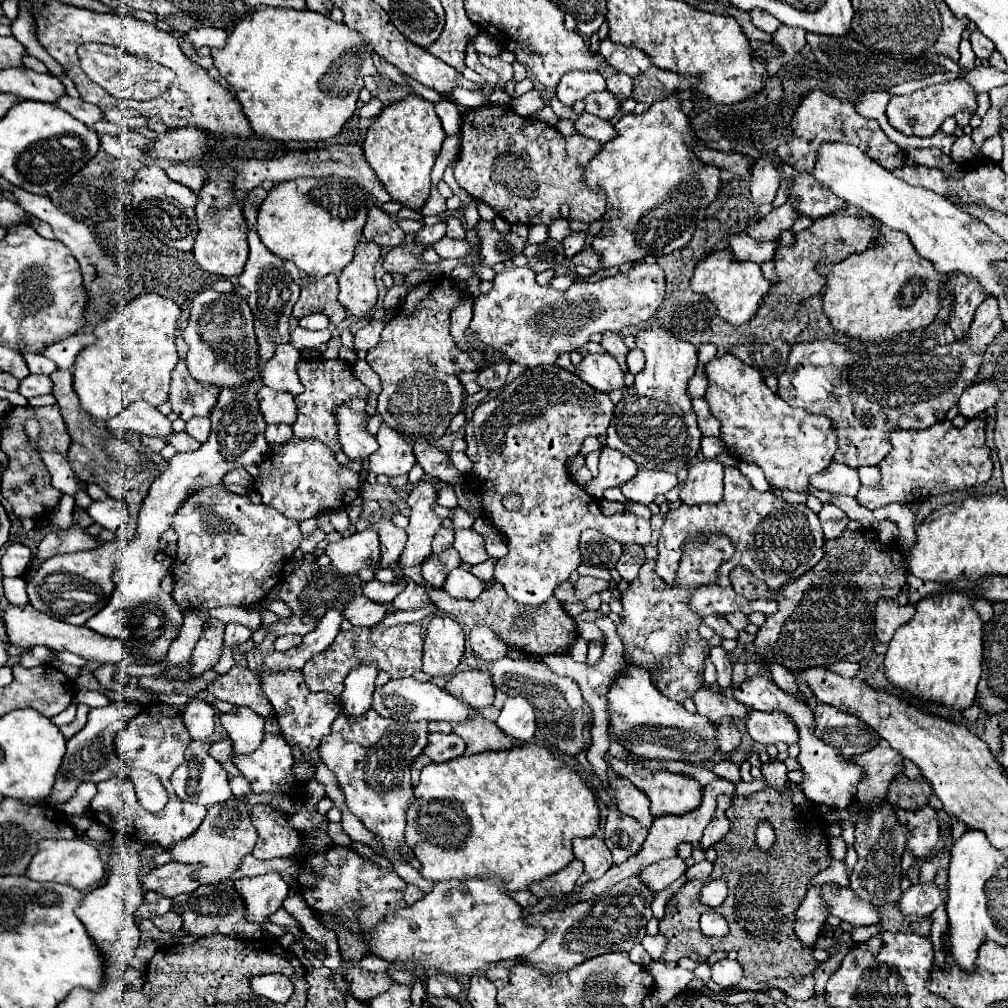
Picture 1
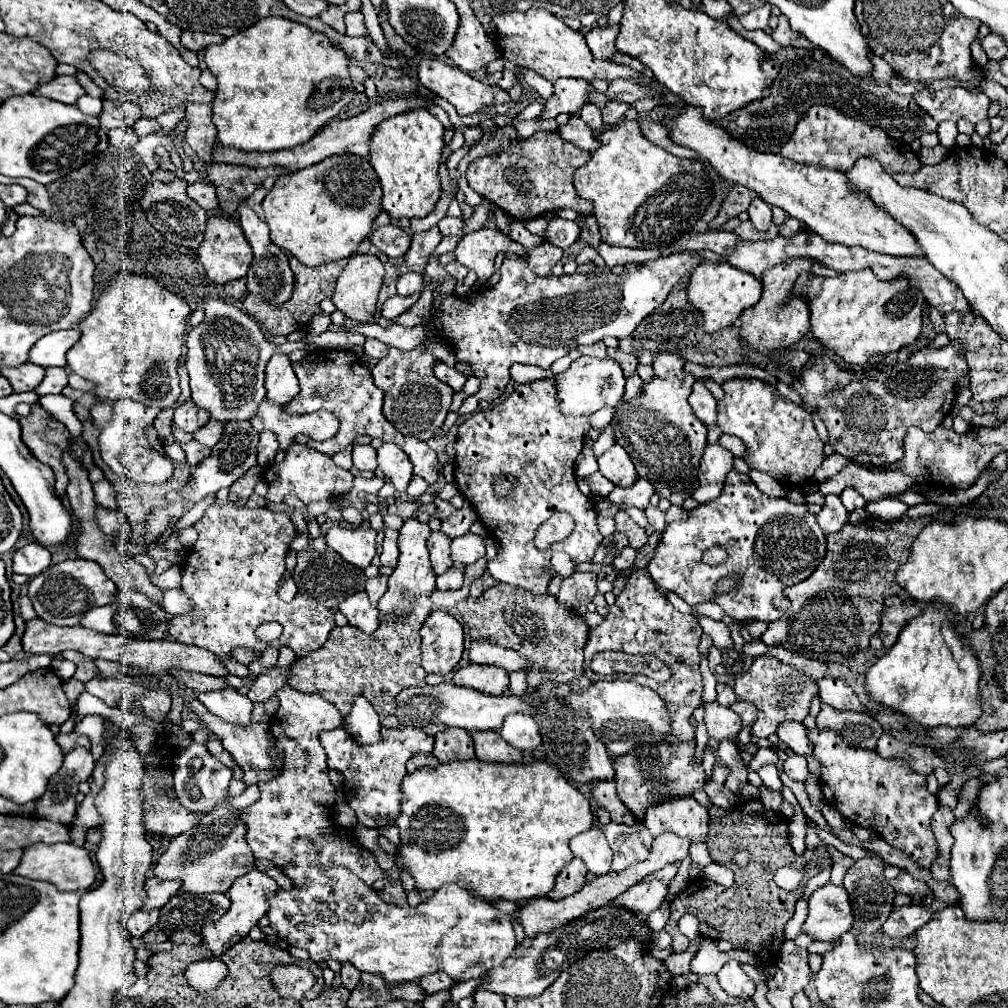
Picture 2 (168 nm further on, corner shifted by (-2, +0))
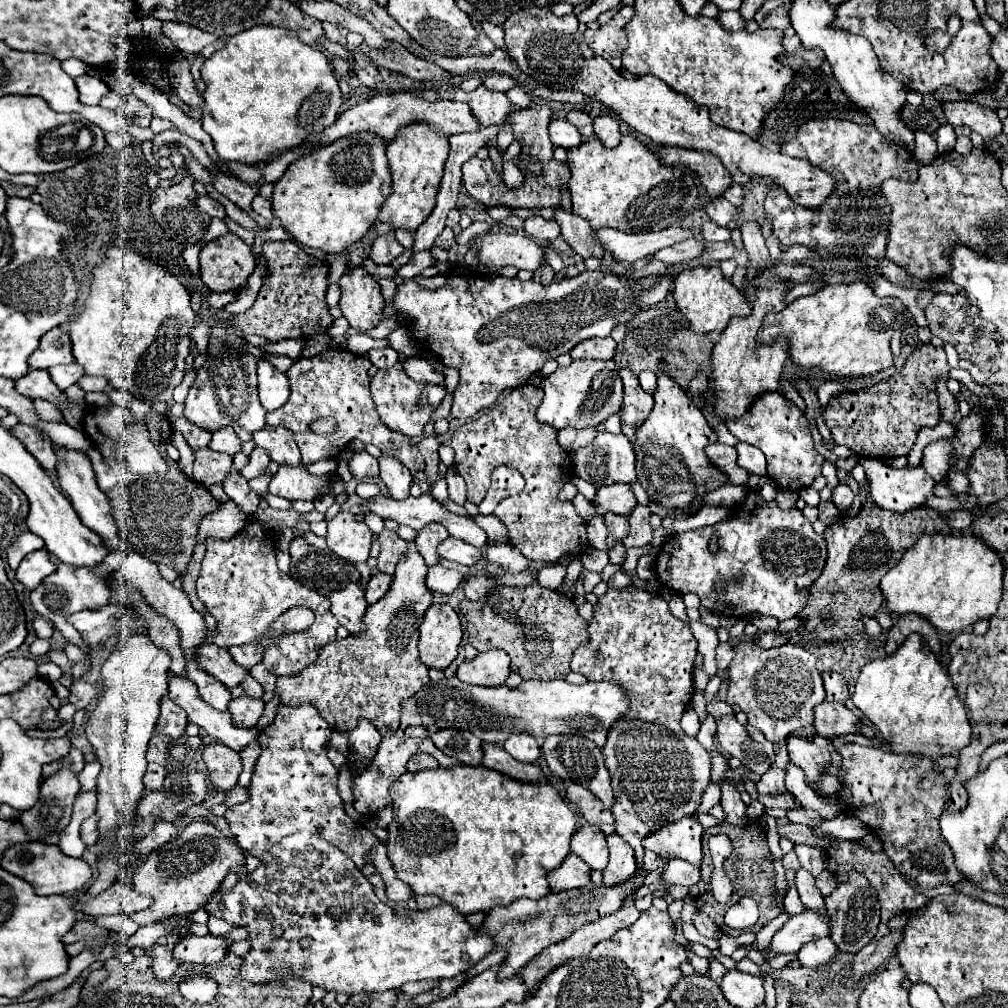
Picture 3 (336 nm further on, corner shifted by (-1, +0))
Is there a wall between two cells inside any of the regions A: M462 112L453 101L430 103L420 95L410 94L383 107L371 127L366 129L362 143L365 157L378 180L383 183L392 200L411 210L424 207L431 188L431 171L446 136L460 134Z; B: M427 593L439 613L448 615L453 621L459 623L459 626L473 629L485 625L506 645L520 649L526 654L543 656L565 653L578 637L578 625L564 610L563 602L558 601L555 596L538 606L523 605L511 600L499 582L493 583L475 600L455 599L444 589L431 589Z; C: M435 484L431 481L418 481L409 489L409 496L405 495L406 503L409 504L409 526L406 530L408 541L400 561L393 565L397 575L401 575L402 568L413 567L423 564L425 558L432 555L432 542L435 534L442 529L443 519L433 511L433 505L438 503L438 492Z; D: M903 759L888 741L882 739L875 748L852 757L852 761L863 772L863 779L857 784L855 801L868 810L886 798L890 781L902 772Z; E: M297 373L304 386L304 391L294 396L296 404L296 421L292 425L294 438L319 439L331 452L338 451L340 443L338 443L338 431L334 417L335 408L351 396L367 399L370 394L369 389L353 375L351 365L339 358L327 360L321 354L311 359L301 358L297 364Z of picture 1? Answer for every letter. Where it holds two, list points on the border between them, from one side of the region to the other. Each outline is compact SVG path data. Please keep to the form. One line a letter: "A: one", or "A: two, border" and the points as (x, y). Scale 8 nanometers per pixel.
A: two, border (434, 104), (434, 111), (446, 135)
B: one
C: one
D: one
E: one

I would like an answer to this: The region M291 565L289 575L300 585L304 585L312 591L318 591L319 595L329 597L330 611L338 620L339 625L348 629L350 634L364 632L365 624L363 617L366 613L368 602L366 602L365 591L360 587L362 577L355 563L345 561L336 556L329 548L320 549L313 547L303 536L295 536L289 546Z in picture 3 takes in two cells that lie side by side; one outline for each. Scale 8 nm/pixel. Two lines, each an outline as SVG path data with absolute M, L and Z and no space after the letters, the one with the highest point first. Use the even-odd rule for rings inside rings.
M295 536L289 546L291 565L289 575L300 585L304 585L312 591L318 591L319 595L329 597L336 590L344 589L345 585L360 584L362 577L355 563L345 561L342 557L336 556L329 548L320 549L313 547L303 536Z
M360 584L345 585L344 589L336 590L329 596L330 611L338 620L339 625L348 629L350 634L364 632L363 617L366 613L365 591Z

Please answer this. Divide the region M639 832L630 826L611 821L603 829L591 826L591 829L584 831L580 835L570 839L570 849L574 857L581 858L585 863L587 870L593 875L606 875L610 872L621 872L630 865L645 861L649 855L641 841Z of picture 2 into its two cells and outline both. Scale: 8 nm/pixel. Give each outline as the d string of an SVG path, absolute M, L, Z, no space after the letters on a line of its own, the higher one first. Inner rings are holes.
M611 821L603 830L613 852L610 872L619 873L648 857L650 852L645 848L636 829Z
M591 826L588 831L570 839L570 849L574 857L583 860L593 875L610 873L613 852L603 829Z

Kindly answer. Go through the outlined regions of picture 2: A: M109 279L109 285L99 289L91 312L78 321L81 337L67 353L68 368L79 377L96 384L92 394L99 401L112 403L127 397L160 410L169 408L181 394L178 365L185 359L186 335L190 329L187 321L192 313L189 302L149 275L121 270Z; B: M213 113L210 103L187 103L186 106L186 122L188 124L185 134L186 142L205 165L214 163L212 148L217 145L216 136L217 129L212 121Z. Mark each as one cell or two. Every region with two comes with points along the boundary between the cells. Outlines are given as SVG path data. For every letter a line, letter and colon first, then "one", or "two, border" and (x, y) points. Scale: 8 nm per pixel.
A: one
B: one

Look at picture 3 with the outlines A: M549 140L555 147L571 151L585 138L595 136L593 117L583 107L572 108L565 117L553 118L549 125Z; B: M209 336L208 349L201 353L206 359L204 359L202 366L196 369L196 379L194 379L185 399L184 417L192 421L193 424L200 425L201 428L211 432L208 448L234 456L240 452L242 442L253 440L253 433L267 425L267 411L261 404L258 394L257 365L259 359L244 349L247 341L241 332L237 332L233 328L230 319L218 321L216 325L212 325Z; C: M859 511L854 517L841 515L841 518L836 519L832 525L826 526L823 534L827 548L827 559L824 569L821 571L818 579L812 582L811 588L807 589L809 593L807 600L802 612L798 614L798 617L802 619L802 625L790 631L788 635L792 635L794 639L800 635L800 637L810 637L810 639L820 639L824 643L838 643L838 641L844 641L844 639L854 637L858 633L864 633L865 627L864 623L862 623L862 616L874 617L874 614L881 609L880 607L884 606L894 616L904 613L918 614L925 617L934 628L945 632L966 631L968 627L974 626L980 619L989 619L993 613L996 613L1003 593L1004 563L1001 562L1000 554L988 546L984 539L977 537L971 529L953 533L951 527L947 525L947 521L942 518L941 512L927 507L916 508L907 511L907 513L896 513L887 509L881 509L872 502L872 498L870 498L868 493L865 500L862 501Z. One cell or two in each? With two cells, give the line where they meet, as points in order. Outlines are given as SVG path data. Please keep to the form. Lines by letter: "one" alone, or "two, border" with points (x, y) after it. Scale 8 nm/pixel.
A: two, border (563, 117), (575, 127), (584, 138)
B: two, border (211, 432), (228, 425), (242, 441)
C: two, border (952, 532), (925, 532), (901, 556), (879, 582), (884, 605)

